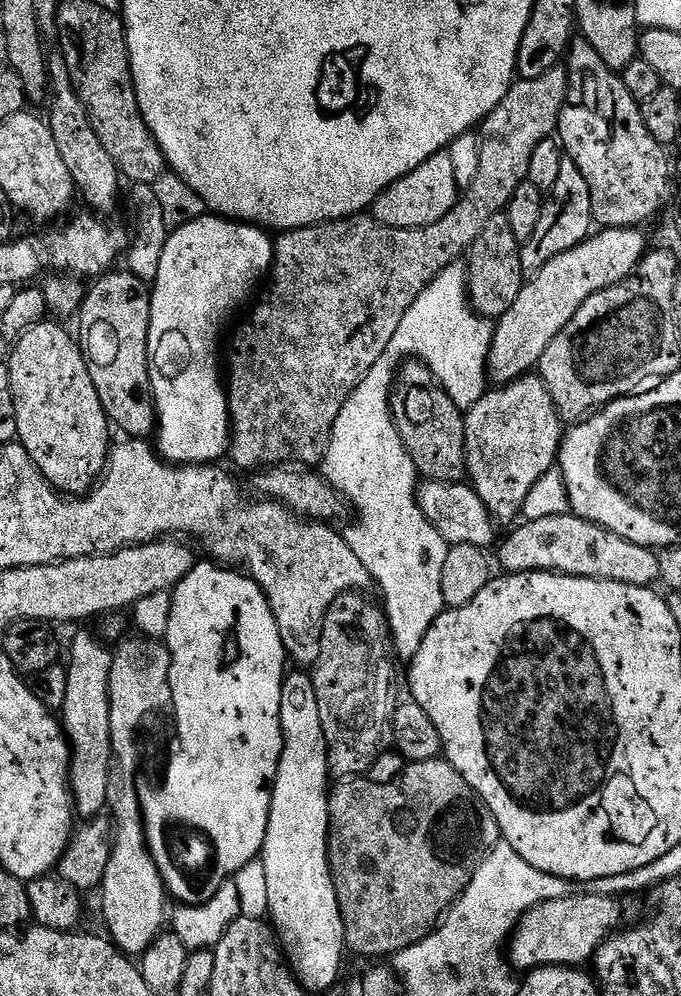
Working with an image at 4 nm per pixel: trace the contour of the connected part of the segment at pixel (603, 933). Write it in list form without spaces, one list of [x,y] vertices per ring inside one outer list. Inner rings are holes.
[[[585,891],[584,896],[573,894],[566,898],[535,904],[520,919],[510,937],[510,963],[513,969],[584,966],[595,957],[600,945],[621,927],[624,908],[615,896],[596,896]]]

